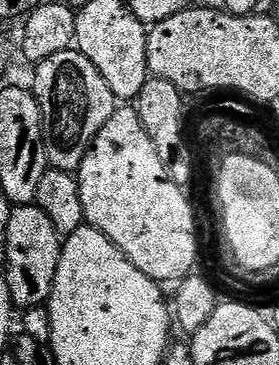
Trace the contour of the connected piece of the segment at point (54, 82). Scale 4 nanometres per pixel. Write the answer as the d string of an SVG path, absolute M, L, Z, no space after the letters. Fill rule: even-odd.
M76 50L55 54L55 58L47 58L42 64L36 65L34 72L37 73L33 76L31 91L39 102L49 167L76 174L81 168L83 158L89 153L89 147L93 144L94 138L99 134L99 130L107 126L107 122L117 111L119 101L111 94L111 86L103 82L103 74L99 74L99 70L95 70L91 62L87 62L83 53Z

